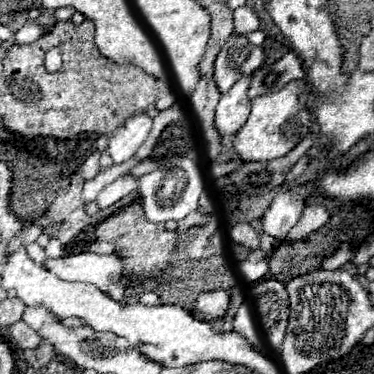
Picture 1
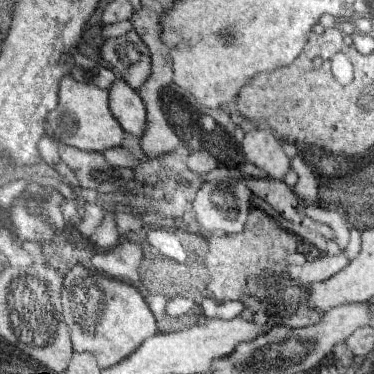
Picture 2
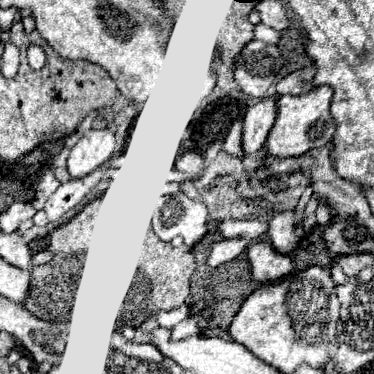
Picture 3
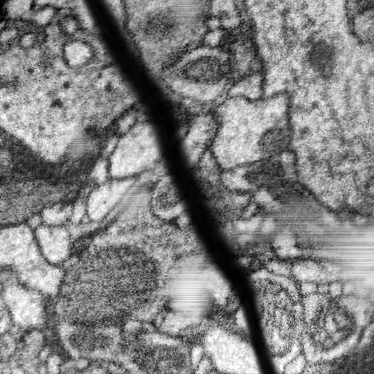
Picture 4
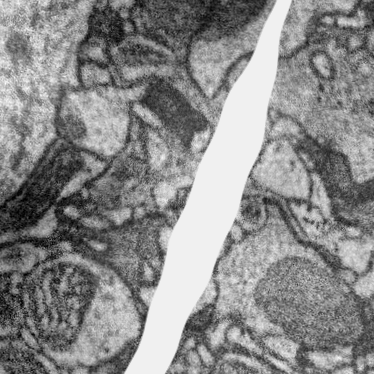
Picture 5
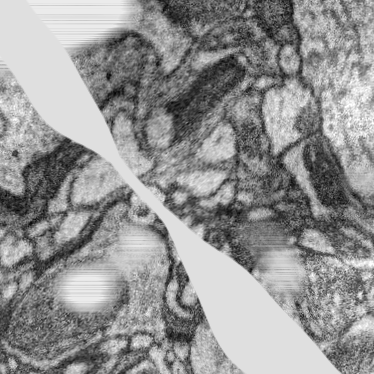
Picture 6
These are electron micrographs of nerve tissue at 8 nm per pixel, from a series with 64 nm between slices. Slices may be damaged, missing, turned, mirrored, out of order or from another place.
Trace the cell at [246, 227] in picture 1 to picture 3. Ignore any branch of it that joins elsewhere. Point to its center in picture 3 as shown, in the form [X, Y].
[230, 229]

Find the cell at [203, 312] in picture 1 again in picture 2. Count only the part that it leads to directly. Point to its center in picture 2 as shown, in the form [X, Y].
[175, 308]

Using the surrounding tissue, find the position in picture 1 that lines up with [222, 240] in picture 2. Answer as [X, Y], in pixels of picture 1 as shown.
[171, 231]

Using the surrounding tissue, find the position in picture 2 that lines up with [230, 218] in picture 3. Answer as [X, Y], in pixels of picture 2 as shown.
[166, 210]

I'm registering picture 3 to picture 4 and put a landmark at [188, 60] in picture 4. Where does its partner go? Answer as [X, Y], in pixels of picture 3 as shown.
[235, 55]

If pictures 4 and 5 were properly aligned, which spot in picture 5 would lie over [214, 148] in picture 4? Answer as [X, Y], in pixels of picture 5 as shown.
[122, 132]

